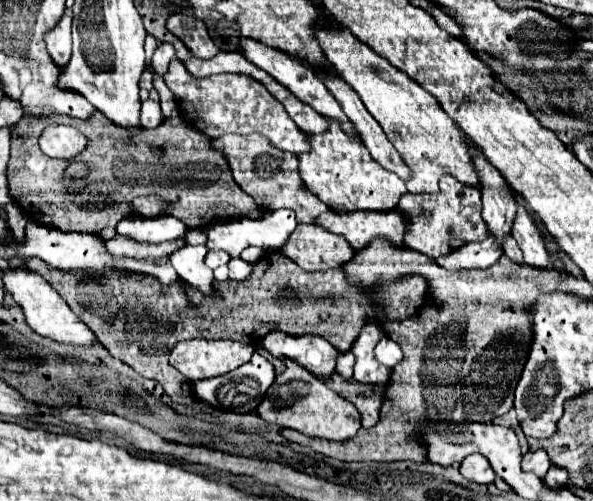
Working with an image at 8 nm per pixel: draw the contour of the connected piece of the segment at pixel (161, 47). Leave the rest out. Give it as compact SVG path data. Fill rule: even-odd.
M159 43L153 57L151 57L151 67L157 75L165 75L167 67L169 67L169 61L171 57L175 55L175 49L171 43Z

